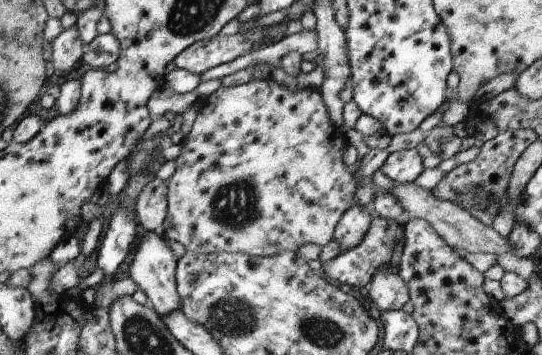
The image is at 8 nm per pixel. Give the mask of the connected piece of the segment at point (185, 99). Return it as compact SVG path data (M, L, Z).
M162 85L149 98L149 113L157 118L162 117L165 113L182 114L192 106L198 97L199 95L195 90L186 94L178 94L171 88Z

